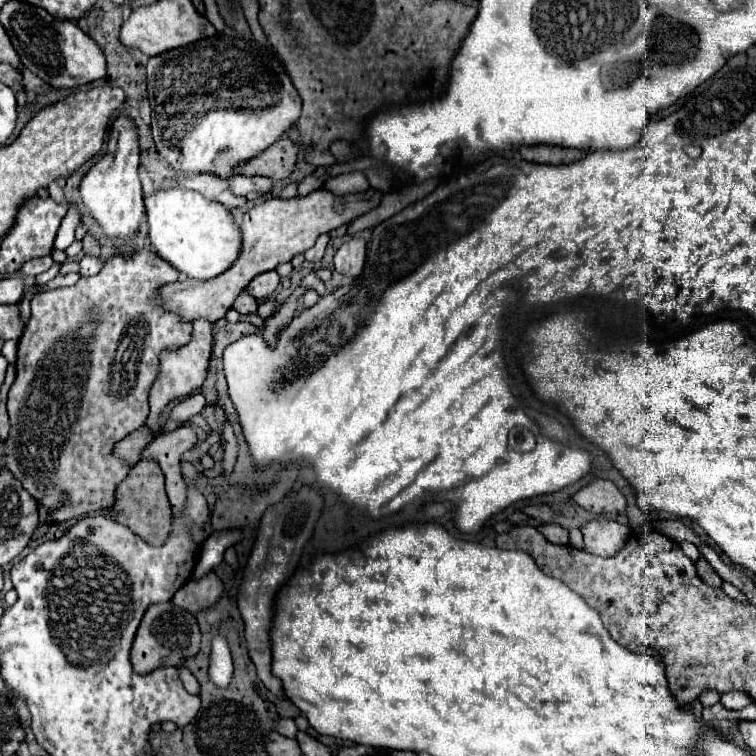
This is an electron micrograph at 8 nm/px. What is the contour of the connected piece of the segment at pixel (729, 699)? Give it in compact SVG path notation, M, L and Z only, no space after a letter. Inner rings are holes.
M728 691L728 693L722 693L720 703L722 703L726 709L740 711L740 709L744 709L746 705L750 705L750 703L752 703L752 699L750 699L750 695L740 693L740 691Z

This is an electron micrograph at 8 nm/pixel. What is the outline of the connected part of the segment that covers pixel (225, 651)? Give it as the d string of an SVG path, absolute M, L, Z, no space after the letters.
M216 637L212 641L212 655L210 655L210 679L218 685L218 687L228 687L230 679L232 679L232 655L230 649L226 645L224 637Z

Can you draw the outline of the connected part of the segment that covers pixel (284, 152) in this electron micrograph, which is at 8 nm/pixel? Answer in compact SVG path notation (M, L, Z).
M282 137L278 143L270 145L270 149L266 149L262 155L242 165L240 173L264 175L270 179L286 179L294 171L298 153L300 153L300 147L292 143L288 137Z

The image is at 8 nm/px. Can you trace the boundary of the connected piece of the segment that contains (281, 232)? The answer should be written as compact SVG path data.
M318 189L308 193L306 197L292 197L280 199L272 197L256 207L252 207L242 219L242 253L238 261L222 275L210 281L196 281L196 279L180 279L176 283L166 285L162 291L162 305L172 313L180 315L186 321L194 321L198 317L208 319L210 323L222 319L226 311L232 307L234 299L240 291L260 273L276 269L280 263L290 261L294 255L304 253L310 249L322 233L338 229L342 225L350 225L356 217L376 209L382 201L382 193L376 189L368 189L366 193L348 193L348 195L334 195L328 189Z

